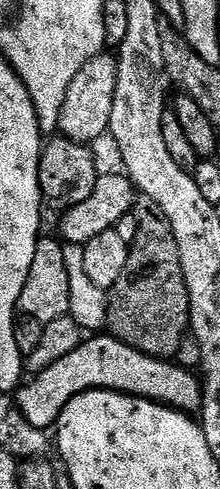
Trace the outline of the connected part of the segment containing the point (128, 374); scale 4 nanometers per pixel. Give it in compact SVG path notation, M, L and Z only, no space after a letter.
M94 334L83 339L72 354L60 358L43 372L33 377L34 381L23 383L17 389L18 409L32 422L32 426L43 430L55 427L68 402L85 392L105 390L124 392L128 396L141 396L143 400L154 400L167 408L177 408L187 414L199 411L202 402L202 385L199 377L181 363L166 358L149 356L109 334Z

